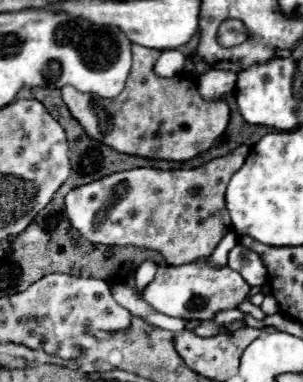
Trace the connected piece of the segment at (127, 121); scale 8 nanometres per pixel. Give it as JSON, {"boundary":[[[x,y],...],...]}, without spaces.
{"boundary":[[[132,44],[132,68],[124,90],[116,98],[96,98],[92,94],[78,92],[72,86],[62,88],[62,98],[88,136],[102,144],[124,154],[184,162],[206,152],[216,138],[224,134],[230,122],[230,108],[226,100],[202,100],[196,80],[184,74],[158,78],[152,72],[158,54],[158,50]]]}

